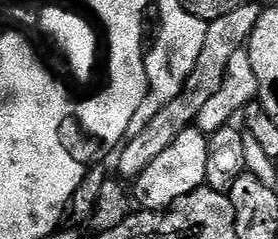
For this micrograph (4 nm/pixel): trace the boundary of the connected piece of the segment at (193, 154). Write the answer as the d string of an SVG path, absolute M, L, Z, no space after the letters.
M190 127L178 135L175 143L162 151L159 156L148 165L143 175L135 178L131 185L131 197L137 201L142 210L150 213L159 213L173 208L179 199L191 195L191 191L202 188L205 185L207 175L207 147L209 139L202 133L200 128Z

